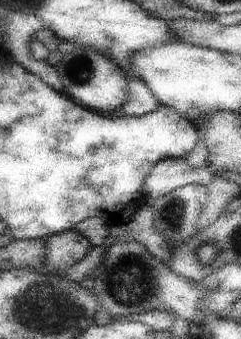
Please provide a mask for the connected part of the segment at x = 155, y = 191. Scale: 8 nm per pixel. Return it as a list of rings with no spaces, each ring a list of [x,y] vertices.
[[[165,158],[154,165],[144,184],[145,202],[153,205],[162,195],[190,183],[210,186],[215,174],[208,167],[192,168],[185,158]]]

